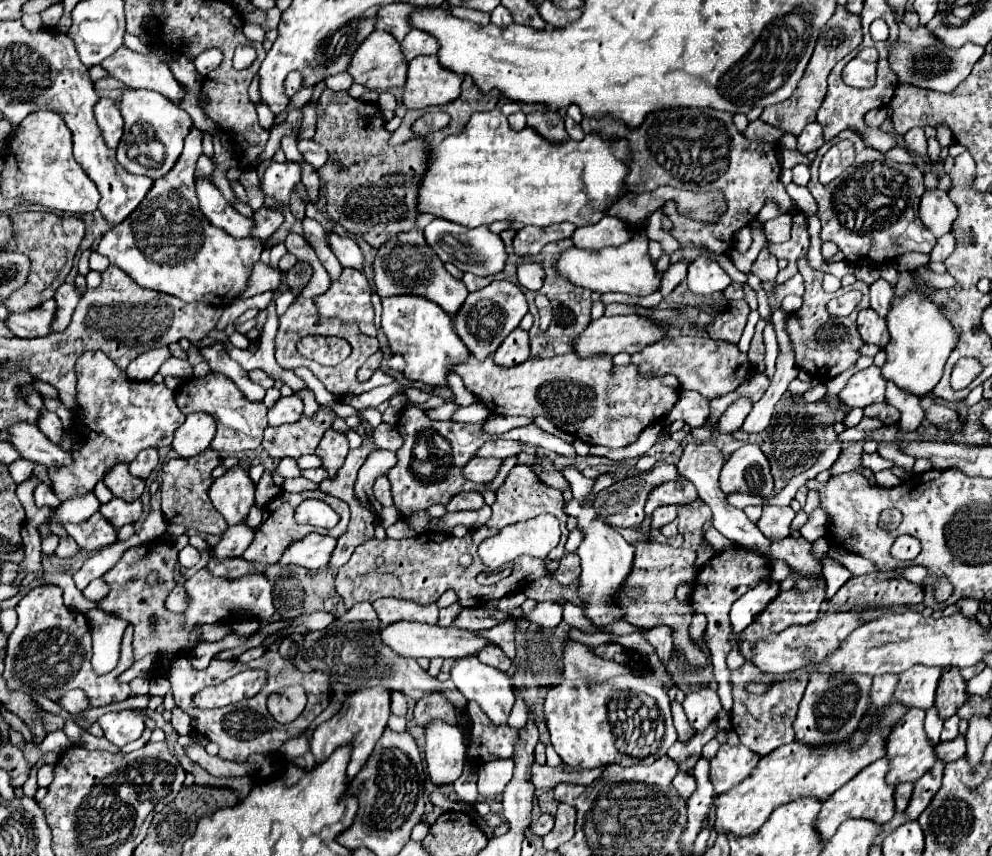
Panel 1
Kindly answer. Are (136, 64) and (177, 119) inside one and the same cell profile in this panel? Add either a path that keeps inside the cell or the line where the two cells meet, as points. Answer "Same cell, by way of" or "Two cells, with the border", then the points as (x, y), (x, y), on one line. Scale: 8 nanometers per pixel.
Two cells, with the border (127, 87), (157, 91), (163, 97), (181, 106)

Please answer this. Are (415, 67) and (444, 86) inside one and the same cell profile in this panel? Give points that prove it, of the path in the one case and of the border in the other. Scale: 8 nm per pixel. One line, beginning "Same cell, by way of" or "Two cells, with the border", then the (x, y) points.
Same cell, by way of (429, 80)

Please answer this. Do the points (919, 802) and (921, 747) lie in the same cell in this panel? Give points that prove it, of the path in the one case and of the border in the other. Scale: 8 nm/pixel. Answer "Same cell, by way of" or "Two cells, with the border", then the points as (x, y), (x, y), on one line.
Two cells, with the border (914, 782), (917, 782), (917, 779), (921, 779), (921, 777), (924, 777), (933, 768), (933, 765), (935, 765), (935, 763), (939, 760)

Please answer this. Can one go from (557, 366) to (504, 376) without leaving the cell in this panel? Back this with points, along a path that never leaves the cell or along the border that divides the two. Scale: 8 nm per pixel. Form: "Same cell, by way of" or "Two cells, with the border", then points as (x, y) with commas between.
Same cell, by way of (531, 381)

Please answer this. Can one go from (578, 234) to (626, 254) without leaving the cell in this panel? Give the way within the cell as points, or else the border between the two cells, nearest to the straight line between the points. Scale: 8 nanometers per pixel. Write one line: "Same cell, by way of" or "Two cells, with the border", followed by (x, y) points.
Two cells, with the border (574, 244), (576, 244), (576, 246), (580, 248), (598, 251), (604, 249), (605, 247), (618, 247), (624, 245), (633, 238), (633, 235), (635, 233)

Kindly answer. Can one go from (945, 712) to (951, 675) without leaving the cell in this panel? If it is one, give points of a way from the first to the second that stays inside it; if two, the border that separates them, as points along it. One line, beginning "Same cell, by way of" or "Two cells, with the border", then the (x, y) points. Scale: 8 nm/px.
Same cell, by way of (947, 694)

